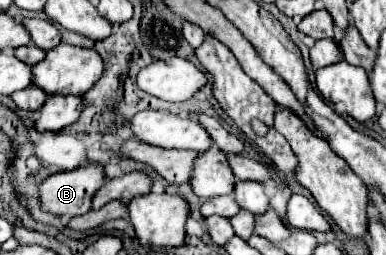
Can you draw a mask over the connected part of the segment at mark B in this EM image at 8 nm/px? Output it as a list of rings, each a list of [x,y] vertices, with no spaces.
[[[95,163],[89,167],[55,173],[39,187],[43,209],[65,219],[83,215],[91,209],[93,195],[103,187],[105,181],[107,177],[103,165]]]

